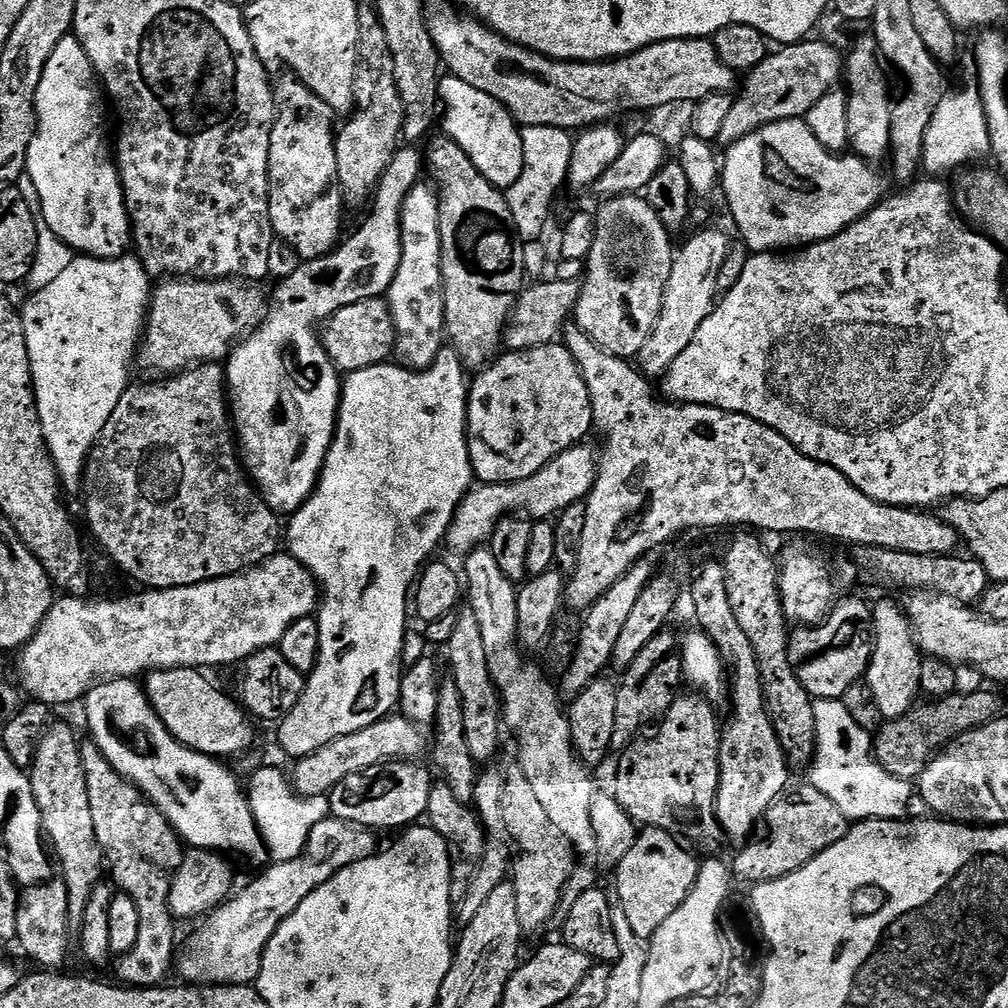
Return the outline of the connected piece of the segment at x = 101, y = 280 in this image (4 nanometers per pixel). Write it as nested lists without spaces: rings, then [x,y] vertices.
[[[125,254],[117,256],[115,260],[99,260],[96,256],[77,255],[69,262],[66,270],[58,275],[50,285],[45,289],[33,291],[22,304],[22,319],[24,322],[24,333],[26,334],[26,350],[30,354],[30,370],[32,371],[32,385],[36,391],[36,405],[38,406],[38,418],[42,422],[44,431],[44,441],[48,447],[48,453],[52,455],[52,461],[56,467],[56,473],[60,476],[60,483],[63,491],[79,493],[84,479],[84,463],[88,461],[88,453],[91,452],[96,444],[96,439],[102,434],[102,426],[110,422],[110,414],[118,406],[122,394],[128,389],[130,377],[128,377],[128,367],[134,364],[138,356],[138,345],[142,339],[142,333],[148,314],[148,305],[150,303],[150,277],[148,271],[144,269],[144,263],[140,257],[135,254]]]

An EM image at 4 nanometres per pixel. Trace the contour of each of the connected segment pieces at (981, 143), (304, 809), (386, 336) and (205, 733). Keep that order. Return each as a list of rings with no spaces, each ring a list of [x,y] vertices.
[[[979,87],[964,88],[961,92],[950,93],[949,96],[948,93],[941,95],[940,101],[936,103],[934,114],[930,118],[930,126],[926,130],[923,171],[928,174],[944,174],[940,172],[983,161],[980,159],[984,155],[987,157],[991,150],[988,122]]]
[[[264,766],[253,774],[246,795],[265,848],[277,863],[297,857],[305,848],[308,832],[331,813],[331,801],[327,797],[297,795],[287,773],[274,766]]]
[[[383,299],[363,300],[354,302],[350,306],[342,306],[342,310],[335,312],[327,321],[326,327],[322,332],[322,343],[326,354],[332,359],[341,373],[357,372],[366,370],[375,364],[385,363],[393,355],[396,346],[396,331],[392,325],[392,315],[388,312],[388,305]]]
[[[162,668],[147,673],[142,687],[148,693],[148,701],[152,703],[152,709],[155,710],[160,721],[166,726],[166,730],[170,730],[170,734],[178,743],[185,744],[190,750],[213,758],[240,756],[252,744],[253,721],[249,719],[246,712],[246,717],[244,717],[243,710],[230,697],[223,696],[204,676],[207,675],[195,668]]]

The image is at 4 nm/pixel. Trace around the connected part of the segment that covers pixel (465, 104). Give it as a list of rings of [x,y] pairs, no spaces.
[[[451,74],[439,78],[439,107],[444,107],[443,135],[469,155],[474,166],[499,190],[514,187],[523,170],[521,125],[502,102],[482,94],[482,90]]]

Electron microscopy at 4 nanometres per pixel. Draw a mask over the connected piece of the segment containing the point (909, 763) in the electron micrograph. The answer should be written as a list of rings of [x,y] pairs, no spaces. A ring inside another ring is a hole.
[[[991,690],[978,694],[961,696],[953,694],[933,699],[931,702],[917,702],[912,709],[897,720],[881,723],[874,736],[874,755],[880,765],[894,778],[915,781],[926,770],[926,766],[937,752],[975,728],[981,728],[997,719],[1000,704]]]

